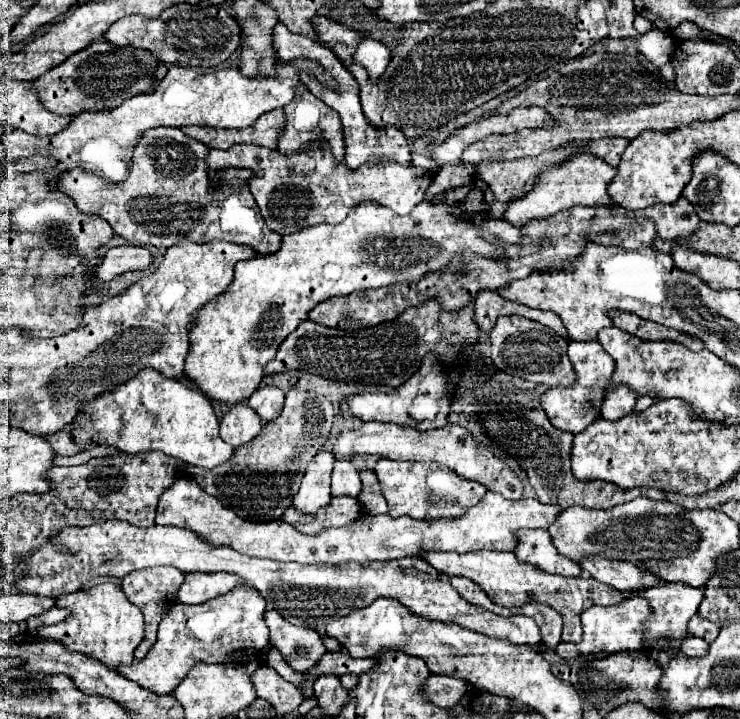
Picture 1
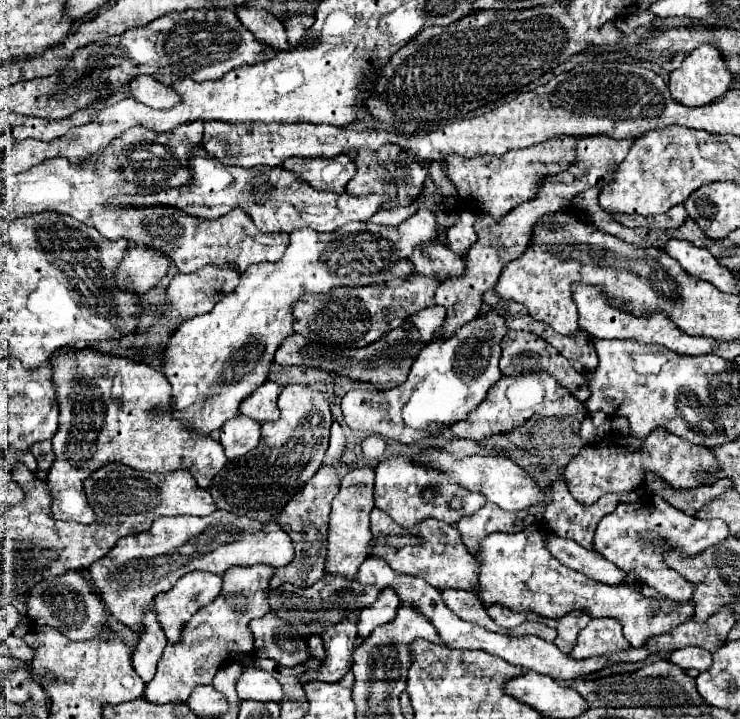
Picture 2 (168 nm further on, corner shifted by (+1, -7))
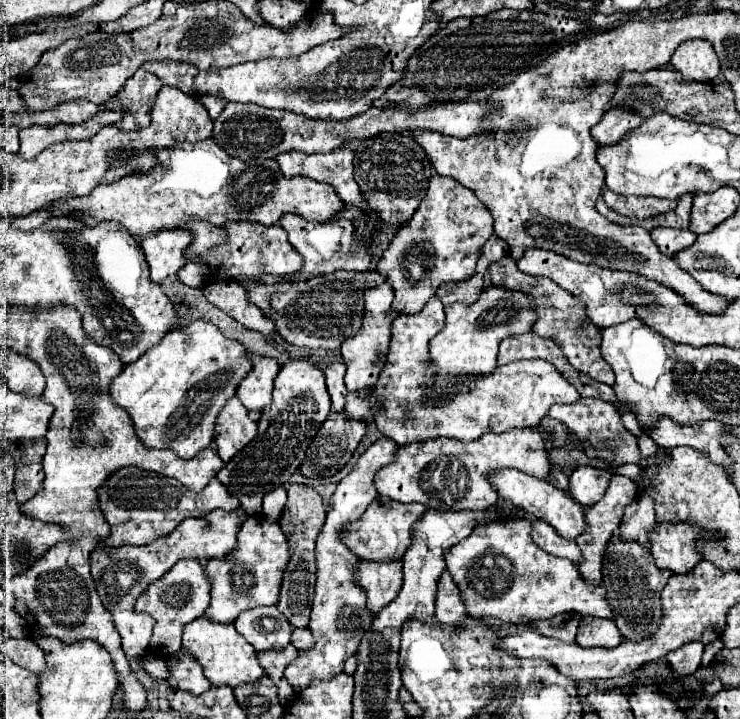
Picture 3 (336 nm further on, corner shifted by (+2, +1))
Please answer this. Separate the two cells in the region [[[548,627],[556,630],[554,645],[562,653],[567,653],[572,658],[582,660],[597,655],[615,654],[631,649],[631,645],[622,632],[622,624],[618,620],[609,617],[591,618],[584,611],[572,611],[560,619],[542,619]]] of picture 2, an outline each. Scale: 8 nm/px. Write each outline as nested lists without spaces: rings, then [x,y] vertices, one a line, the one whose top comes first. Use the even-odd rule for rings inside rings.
[[[572,611],[560,619],[542,619],[542,622],[556,630],[557,635],[553,642],[559,651],[569,654],[577,645],[578,634],[588,625],[590,620],[591,617],[584,611]]]
[[[609,617],[591,618],[580,631],[577,645],[569,653],[574,659],[582,660],[597,655],[615,654],[631,649],[622,632],[622,624]]]

